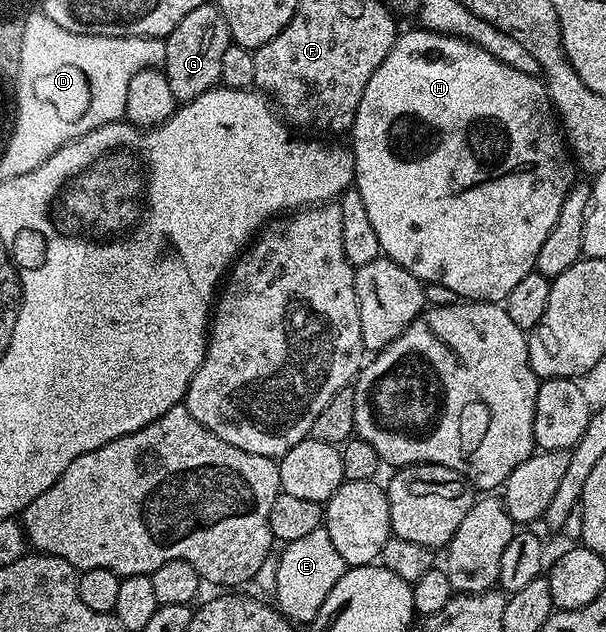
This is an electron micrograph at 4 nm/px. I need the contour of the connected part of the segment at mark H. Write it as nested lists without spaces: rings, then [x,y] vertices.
[[[423,28],[415,29],[405,34],[403,31],[397,37],[386,60],[382,60],[374,76],[370,76],[366,92],[362,92],[362,100],[350,131],[350,149],[356,165],[354,188],[362,196],[362,204],[366,204],[366,212],[370,215],[370,224],[374,224],[374,233],[378,235],[383,257],[394,260],[394,264],[406,268],[406,272],[423,283],[446,284],[446,288],[456,293],[457,299],[500,304],[510,288],[522,280],[522,276],[535,271],[538,248],[546,244],[546,236],[550,236],[550,228],[554,228],[558,212],[562,212],[562,200],[566,200],[572,191],[574,162],[562,137],[552,102],[548,99],[547,85],[539,77],[515,71],[490,52],[464,38]]]

